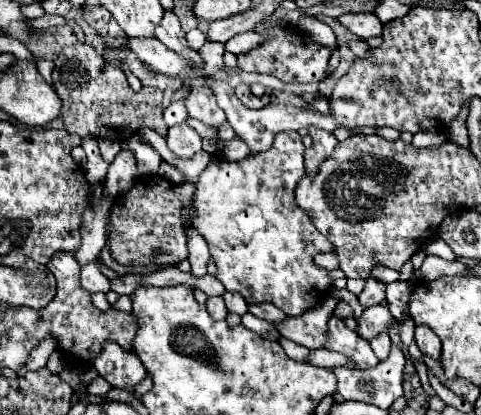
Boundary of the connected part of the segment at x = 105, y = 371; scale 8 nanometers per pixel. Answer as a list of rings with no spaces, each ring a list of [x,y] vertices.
[[[108,342],[108,346],[102,348],[102,354],[94,360],[94,366],[114,388],[126,388],[130,392],[140,380],[146,378],[146,370],[136,354],[132,350],[122,350],[114,342]]]

